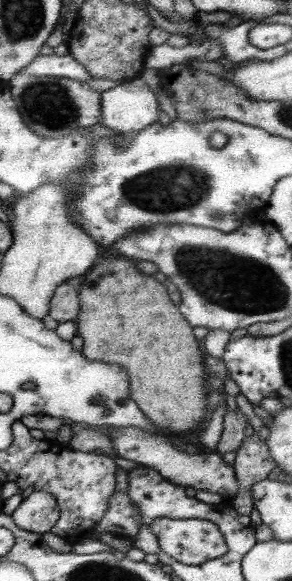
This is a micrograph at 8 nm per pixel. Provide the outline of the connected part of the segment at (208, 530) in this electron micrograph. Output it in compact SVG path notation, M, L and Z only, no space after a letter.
M172 517L160 518L153 525L153 531L160 538L164 551L182 563L200 565L223 556L228 543L220 526L209 520L177 520Z

